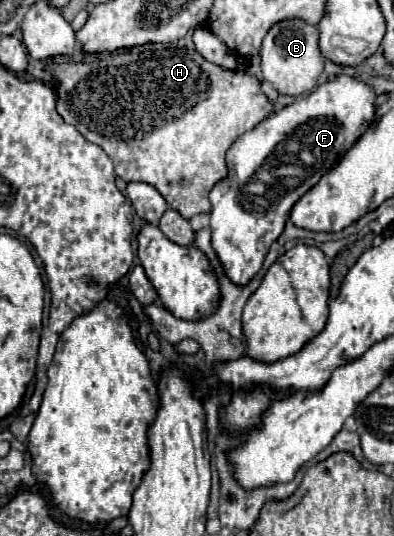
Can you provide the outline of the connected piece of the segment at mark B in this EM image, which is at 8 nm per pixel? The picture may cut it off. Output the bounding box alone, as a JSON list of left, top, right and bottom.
[261,19,323,95]

